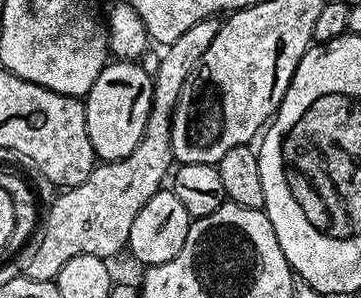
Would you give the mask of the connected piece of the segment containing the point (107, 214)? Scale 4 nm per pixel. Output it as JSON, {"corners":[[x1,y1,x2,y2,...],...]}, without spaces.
{"corners":[[216,18,194,22,190,30,185,30,161,51,164,53,161,54,156,72,154,68,152,76,150,114,146,118,146,130,142,130,138,146,134,146,134,150,126,154,126,158,97,163,89,171,86,182,71,185,47,205,48,217,45,220,43,217,40,241,38,236,35,241,36,249,22,268,23,275,32,280,55,281,56,275,60,273,62,266,66,266,66,262,70,262,70,258,82,254,113,258,112,256,127,249,130,226,134,226,138,210,142,210,142,206,150,202,154,193,161,191,163,184,160,183,169,179,170,169,174,164,170,146,172,111,176,108,188,75,196,69,210,42,214,42,214,34,218,34,220,25,221,21]]}

